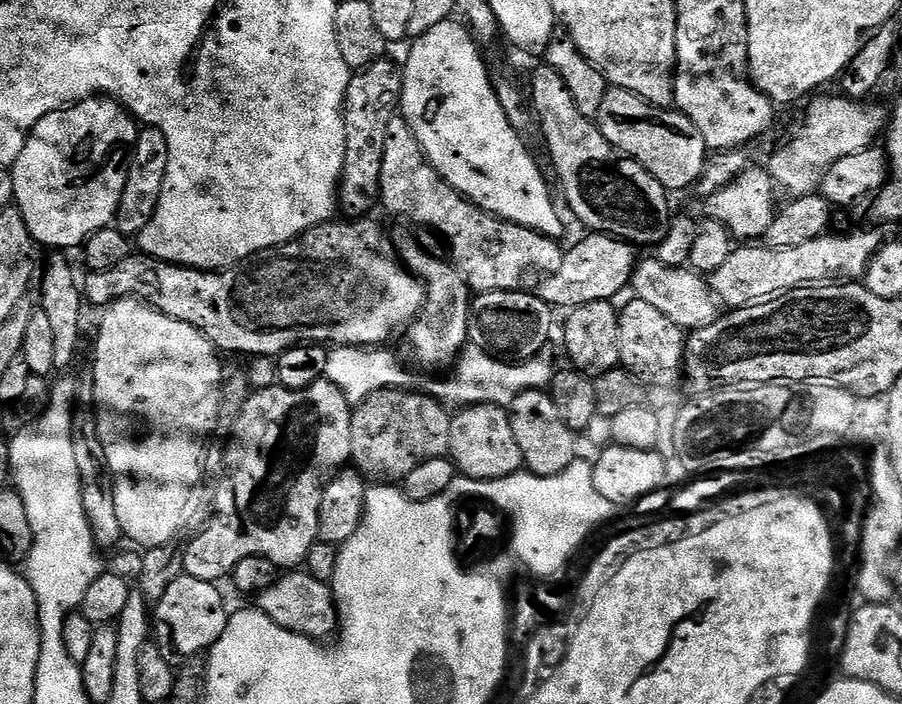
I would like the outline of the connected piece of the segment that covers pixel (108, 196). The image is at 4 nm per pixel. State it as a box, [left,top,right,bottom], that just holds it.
[10,94,139,249]

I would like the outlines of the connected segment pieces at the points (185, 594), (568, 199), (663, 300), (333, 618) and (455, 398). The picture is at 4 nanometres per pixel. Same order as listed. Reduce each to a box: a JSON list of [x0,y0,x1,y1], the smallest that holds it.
[[154,576,230,662],[530,66,674,246],[630,258,722,330],[258,570,340,642],[430,347,554,410]]

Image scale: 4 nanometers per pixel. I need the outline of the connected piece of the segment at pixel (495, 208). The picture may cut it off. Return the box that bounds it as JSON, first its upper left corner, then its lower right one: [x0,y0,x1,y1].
[399,19,564,237]

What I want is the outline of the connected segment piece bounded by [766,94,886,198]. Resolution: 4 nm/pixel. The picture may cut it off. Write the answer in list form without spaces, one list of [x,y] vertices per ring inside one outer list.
[[[824,96],[813,108],[804,112],[804,121],[800,129],[792,136],[789,144],[784,144],[766,161],[768,173],[781,189],[789,193],[789,197],[813,195],[819,189],[820,179],[826,170],[838,160],[849,154],[858,154],[858,150],[866,150],[881,139],[886,128],[886,108],[880,104],[872,104],[863,100],[855,100],[850,96]]]

